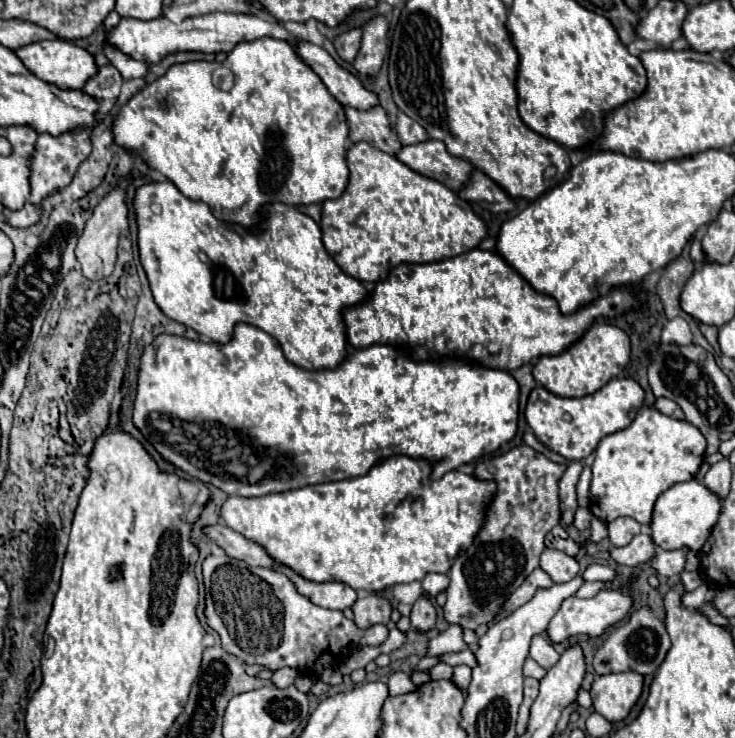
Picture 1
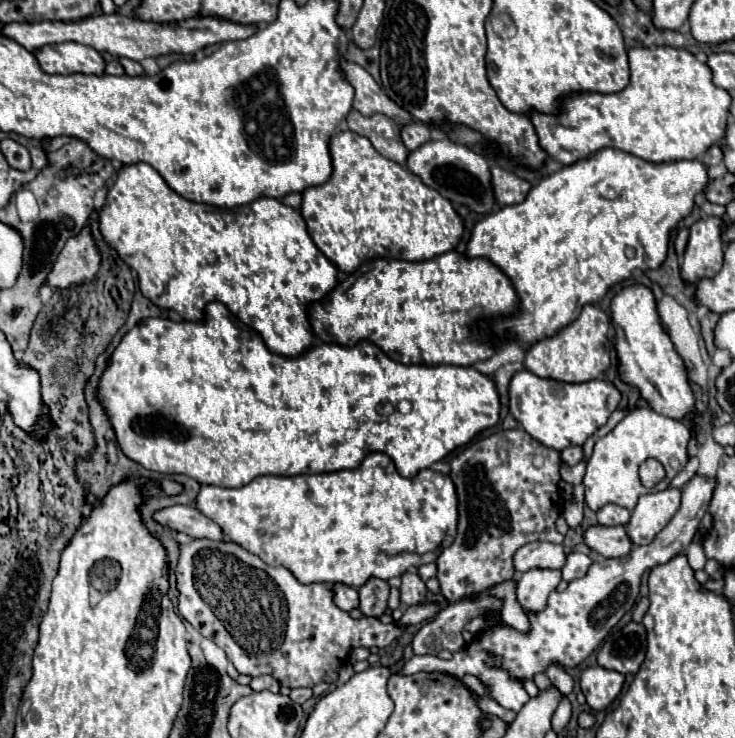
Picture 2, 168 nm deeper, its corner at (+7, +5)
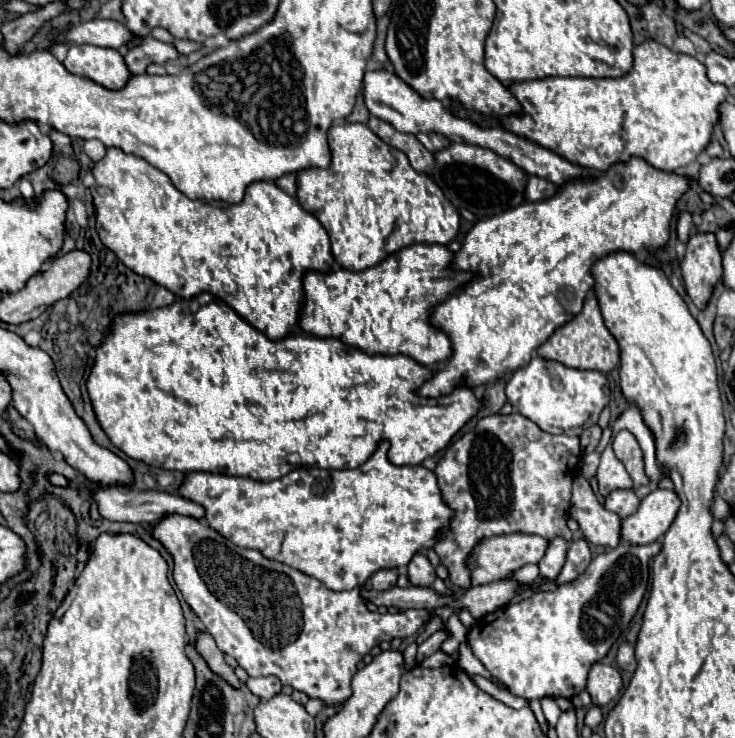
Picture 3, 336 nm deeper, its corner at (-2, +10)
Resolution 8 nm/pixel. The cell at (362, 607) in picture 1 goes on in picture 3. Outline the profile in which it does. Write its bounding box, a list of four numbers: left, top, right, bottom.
[371,568,397,590]

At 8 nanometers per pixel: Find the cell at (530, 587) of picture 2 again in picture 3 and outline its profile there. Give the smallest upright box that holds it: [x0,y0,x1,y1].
[537,538,567,580]

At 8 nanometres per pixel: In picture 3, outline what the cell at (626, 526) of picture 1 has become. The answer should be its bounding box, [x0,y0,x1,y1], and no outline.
[605,490,639,518]

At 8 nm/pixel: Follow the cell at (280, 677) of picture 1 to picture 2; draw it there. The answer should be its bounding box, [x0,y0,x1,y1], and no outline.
[250,675,280,693]

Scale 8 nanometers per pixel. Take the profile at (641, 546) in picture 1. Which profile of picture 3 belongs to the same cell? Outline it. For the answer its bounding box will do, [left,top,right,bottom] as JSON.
[571,474,621,548]

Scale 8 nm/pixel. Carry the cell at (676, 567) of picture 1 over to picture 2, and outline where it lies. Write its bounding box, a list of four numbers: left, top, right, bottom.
[400,475,716,711]

